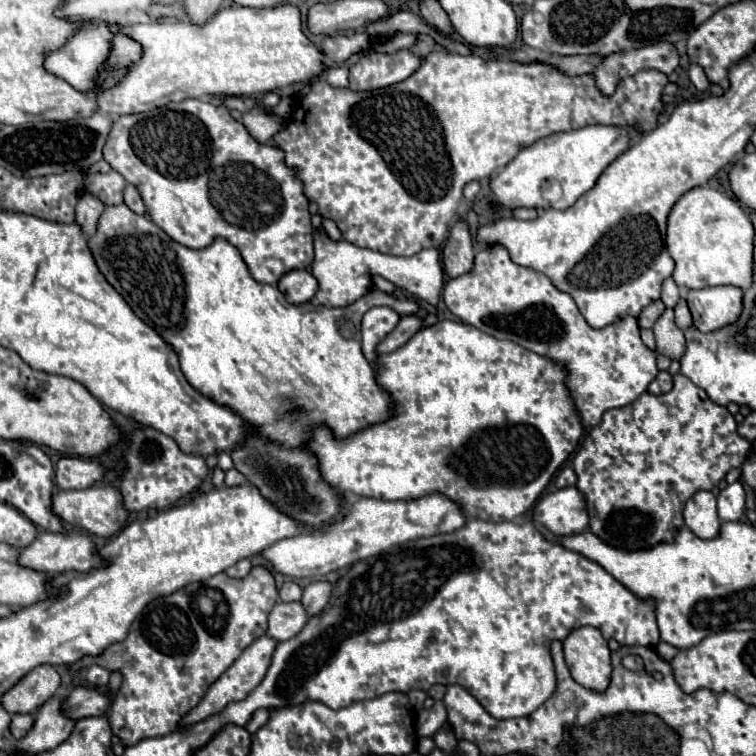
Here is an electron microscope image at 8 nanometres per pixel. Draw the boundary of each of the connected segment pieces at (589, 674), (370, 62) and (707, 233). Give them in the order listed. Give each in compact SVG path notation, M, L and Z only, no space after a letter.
M579 627L565 641L565 661L577 683L603 693L611 681L611 651L601 631Z
M399 49L397 53L379 53L379 51L369 51L367 55L361 55L355 65L349 67L349 89L353 91L371 91L371 89L381 89L389 87L393 83L405 81L409 75L413 75L421 67L421 57L409 49Z
M693 187L677 199L667 217L667 251L675 259L673 281L679 287L703 289L713 285L751 287L753 275L753 225L749 213L711 187Z

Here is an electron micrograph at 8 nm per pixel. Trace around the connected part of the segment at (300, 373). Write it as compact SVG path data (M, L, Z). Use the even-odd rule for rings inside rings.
M115 205L115 207L105 207L103 215L99 217L99 225L97 225L97 233L93 237L89 237L87 241L89 249L91 249L91 255L99 267L99 271L105 275L105 279L113 285L113 289L129 303L129 307L133 309L133 313L143 319L145 323L151 323L153 329L177 351L179 355L179 361L181 361L181 371L185 375L185 379L203 395L215 399L217 403L221 405L227 405L231 407L233 411L237 411L249 425L255 427L257 435L251 435L247 439L245 445L237 447L233 453L231 453L231 459L233 459L233 465L235 469L239 469L247 481L251 485L255 485L263 497L267 497L273 505L277 505L279 511L283 511L285 515L291 515L295 517L297 521L305 523L309 531L315 531L315 529L321 529L329 523L333 523L335 519L341 517L339 509L341 509L341 495L337 495L323 479L321 479L321 473L319 473L319 467L317 467L317 459L307 455L303 449L301 449L301 441L307 441L309 437L309 431L311 427L319 421L323 421L327 427L331 427L331 431L335 433L335 437L347 437L363 427L369 427L373 423L379 423L379 421L385 421L389 415L391 415L391 397L377 385L375 377L373 377L373 369L371 365L367 363L365 355L361 353L361 317L365 315L365 311L369 311L371 307L375 305L391 305L399 315L415 315L419 311L419 305L415 301L407 301L407 299L397 299L393 295L387 295L383 291L377 291L377 289L371 289L365 297L361 297L359 301L347 305L347 307L341 307L341 309L333 309L333 307L323 307L323 305L311 305L311 303L303 303L303 305L291 305L287 303L285 295L273 287L273 285L263 285L263 283L257 283L245 261L241 259L239 251L229 245L229 241L217 237L209 247L205 249L189 249L185 245L179 245L177 241L173 241L163 229L159 229L151 219L147 217L141 217L137 213L133 213L127 205Z

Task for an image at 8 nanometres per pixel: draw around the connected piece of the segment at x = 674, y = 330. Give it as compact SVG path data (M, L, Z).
M665 309L663 315L655 321L653 327L655 341L657 341L657 353L669 357L669 359L681 359L685 353L685 337L683 331L675 325L673 309Z

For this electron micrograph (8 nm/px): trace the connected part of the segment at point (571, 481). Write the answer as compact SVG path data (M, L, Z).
M563 467L563 469L559 471L557 479L555 479L555 485L561 489L561 487L575 485L575 481L577 481L577 475L575 475L575 471L573 471L571 467Z

